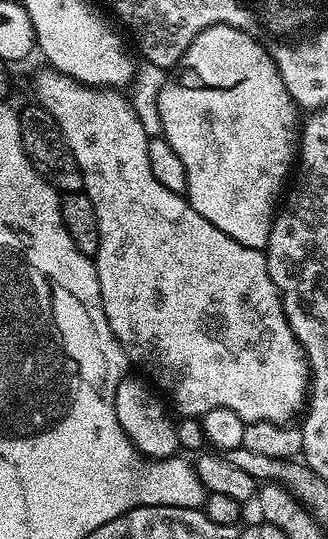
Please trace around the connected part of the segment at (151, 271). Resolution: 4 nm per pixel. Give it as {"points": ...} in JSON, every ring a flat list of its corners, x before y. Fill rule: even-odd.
{"points":[[43,68,36,74,36,98,39,105,54,116,70,152,74,152,74,160,82,172,84,181,82,190,87,194,90,204,94,204,94,212,98,216,98,252,94,255,96,263,96,275,102,292,102,308,106,312,106,320,114,332,114,336,120,341,128,356,129,363,141,366,162,389,168,393,167,401,177,406,179,412,185,418,200,418,211,410,229,410,234,412,243,422,278,422,288,424,293,421,296,413,299,415,305,409,310,398,310,367,308,358,304,354,304,347,294,336,290,324,284,315,284,306,280,303,280,293,270,280,268,271,268,259,264,250,246,248,238,244,226,232,214,228,210,220,198,216,194,208,188,202,187,197,170,192,170,188,162,188,158,180,154,180,154,172,150,172,150,156,148,155,148,140,150,135,144,131,142,124,138,124,138,116,134,112,131,101,124,98,119,89,97,88,83,86,65,74,51,68]]}

